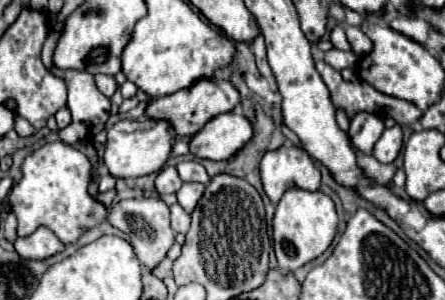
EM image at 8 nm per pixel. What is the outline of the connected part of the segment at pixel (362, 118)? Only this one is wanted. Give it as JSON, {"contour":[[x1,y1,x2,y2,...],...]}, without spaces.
{"contour":[[361,113,355,115,349,127,349,137,353,147,357,147,363,153,371,153,373,151,373,143,381,137,381,131,385,131,383,121,377,115,369,115,369,113]]}

